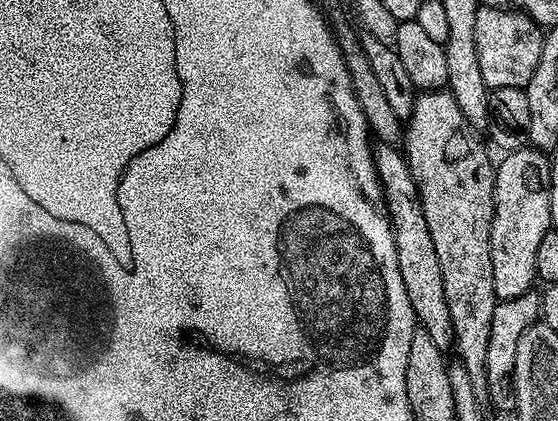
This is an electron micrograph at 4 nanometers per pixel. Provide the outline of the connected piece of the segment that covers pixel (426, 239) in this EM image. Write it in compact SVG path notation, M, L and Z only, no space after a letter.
M377 143L373 147L372 161L376 163L380 189L392 223L394 246L398 250L398 271L402 273L402 283L406 286L406 298L410 298L410 306L416 315L416 323L426 330L426 334L430 334L434 346L445 350L451 349L455 345L456 335L454 326L450 322L450 306L446 306L446 290L442 290L442 266L438 266L438 254L434 250L434 241L430 239L430 230L426 227L426 214L422 210L418 186L410 174L410 166L400 148L382 143Z

